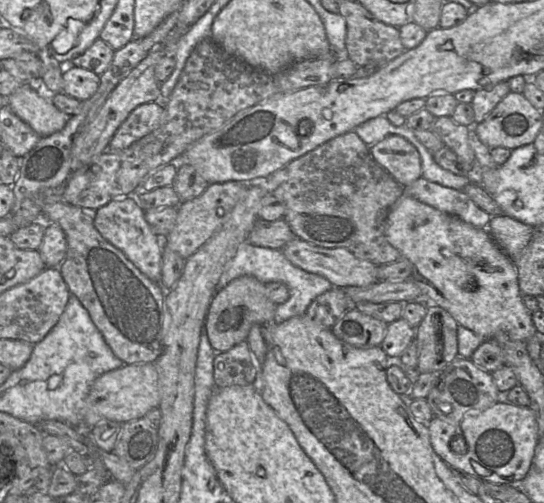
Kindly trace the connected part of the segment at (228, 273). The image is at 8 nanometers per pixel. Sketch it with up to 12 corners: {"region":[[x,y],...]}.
{"region":[[239,246],[216,292],[243,275],[281,282],[289,298],[273,323],[304,315],[334,287],[325,277],[294,266],[281,249]]}

